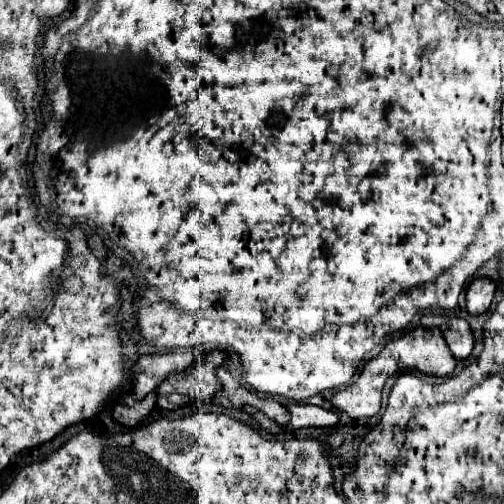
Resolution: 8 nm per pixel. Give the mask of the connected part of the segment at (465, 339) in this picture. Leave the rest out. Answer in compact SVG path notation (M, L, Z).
M422 317L424 325L438 325L450 351L456 359L466 359L472 353L474 337L466 319L462 317Z

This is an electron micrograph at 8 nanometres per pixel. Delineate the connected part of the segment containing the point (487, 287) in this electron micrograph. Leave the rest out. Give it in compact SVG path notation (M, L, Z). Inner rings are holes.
M476 277L472 279L468 291L466 291L466 307L470 315L484 315L494 299L496 283L488 277Z

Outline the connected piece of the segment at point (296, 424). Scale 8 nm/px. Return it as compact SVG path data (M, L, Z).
M288 403L286 409L290 413L290 421L286 425L288 431L296 431L302 427L334 427L340 421L334 411L326 411L310 403Z

